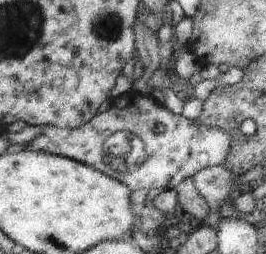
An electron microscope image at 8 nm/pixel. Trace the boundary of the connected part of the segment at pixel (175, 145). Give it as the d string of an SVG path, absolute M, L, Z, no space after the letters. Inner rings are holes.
M132 89L121 98L115 99L107 112L97 113L79 128L60 129L51 125L40 126L39 134L28 143L27 149L67 157L93 167L108 177L122 182L131 191L149 191L151 188L174 189L182 180L192 177L201 169L224 164L231 144L229 133L217 127L194 123L169 111L151 96L135 98L133 93L135 91ZM117 131L135 133L144 142L146 159L133 172L120 173L107 164L109 154L105 153L104 142L108 136Z

